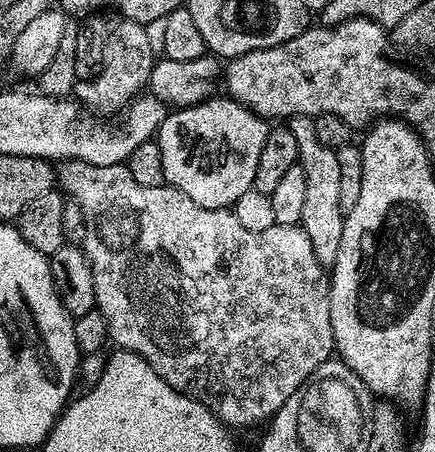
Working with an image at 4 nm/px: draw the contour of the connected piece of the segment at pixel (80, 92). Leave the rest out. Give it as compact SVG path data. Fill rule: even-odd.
M121 19L119 23L120 25L109 34L108 41L100 52L100 69L97 70L96 77L93 80L81 79L74 89L75 99L85 109L90 108L88 110L96 114L116 111L119 113L127 109L148 87L148 78L154 63L150 38L146 38L146 30L142 24L125 19Z

